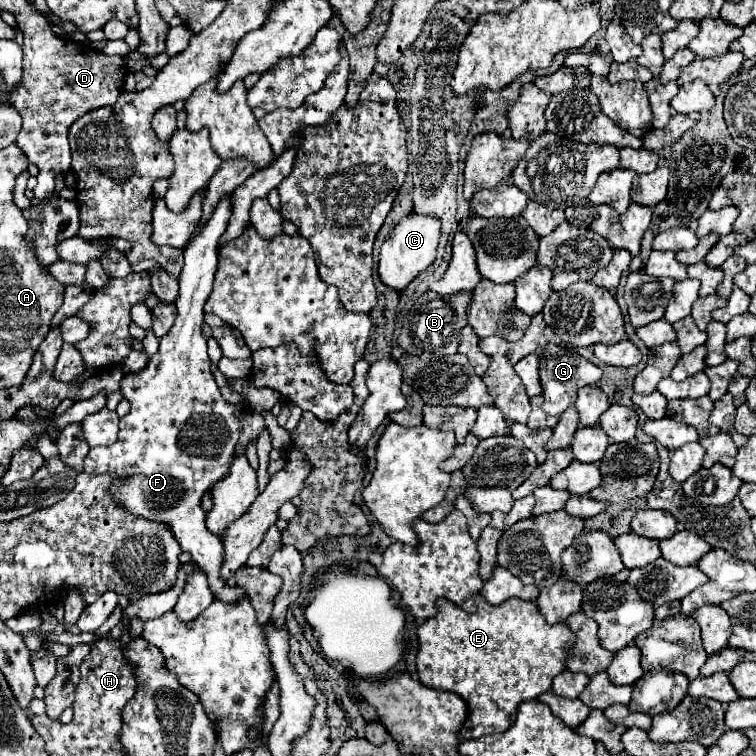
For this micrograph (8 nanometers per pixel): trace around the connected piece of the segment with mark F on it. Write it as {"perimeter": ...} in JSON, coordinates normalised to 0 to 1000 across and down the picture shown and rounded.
{"perimeter":[[[299,261],[280,284],[280,292],[270,298],[270,303],[249,319],[243,329],[243,353],[235,366],[238,385],[233,396],[235,406],[235,422],[230,433],[222,438],[220,446],[212,448],[212,464],[201,470],[198,480],[190,491],[180,496],[164,496],[159,504],[161,522],[175,533],[175,541],[167,552],[159,554],[159,575],[156,583],[146,591],[124,591],[119,594],[114,610],[111,610],[111,626],[148,626],[156,631],[151,644],[151,660],[164,668],[172,679],[188,681],[198,689],[214,689],[225,694],[230,710],[238,716],[241,729],[249,729],[257,739],[257,745],[275,761],[278,782],[286,792],[296,798],[312,798],[320,790],[325,790],[325,782],[315,774],[304,776],[296,766],[291,766],[291,750],[296,745],[296,721],[294,713],[272,700],[272,676],[267,673],[267,655],[288,636],[294,636],[307,615],[310,607],[310,591],[317,578],[317,552],[325,544],[317,536],[304,536],[291,522],[291,515],[286,509],[286,501],[278,491],[278,475],[272,467],[272,446],[267,443],[267,427],[270,427],[270,401],[275,390],[280,388],[280,372],[288,351],[288,316],[302,300],[302,287],[307,282],[304,276],[304,261]]]}

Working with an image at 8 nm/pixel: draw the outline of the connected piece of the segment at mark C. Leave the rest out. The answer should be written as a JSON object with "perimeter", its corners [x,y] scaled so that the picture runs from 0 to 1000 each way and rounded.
{"perimeter":[[[545,282],[537,290],[532,290],[503,329],[503,345],[500,345],[503,372],[513,382],[521,382],[526,388],[534,385],[548,372],[550,364],[556,364],[577,345],[579,316],[582,316],[582,292],[577,292],[574,287],[556,287]]]}

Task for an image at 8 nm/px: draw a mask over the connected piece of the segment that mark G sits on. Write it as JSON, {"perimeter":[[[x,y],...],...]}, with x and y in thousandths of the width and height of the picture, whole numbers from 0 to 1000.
{"perimeter":[[[725,454],[720,459],[714,459],[712,464],[712,475],[714,475],[714,507],[717,507],[717,522],[720,522],[720,544],[725,549],[743,549],[751,538],[759,536],[762,530],[762,520],[767,512],[775,509],[786,509],[794,504],[796,499],[796,488],[788,485],[786,480],[780,480],[778,475],[772,475],[767,467],[762,467],[762,462],[754,459],[741,459],[735,454]]]}

